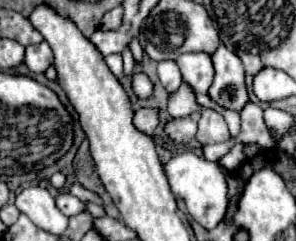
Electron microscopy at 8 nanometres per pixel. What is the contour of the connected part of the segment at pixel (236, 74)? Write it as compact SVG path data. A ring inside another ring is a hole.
M220 44L216 54L212 54L212 62L216 76L208 90L210 98L230 110L240 112L248 102L246 84L244 84L244 66L240 58L236 56L236 52Z

